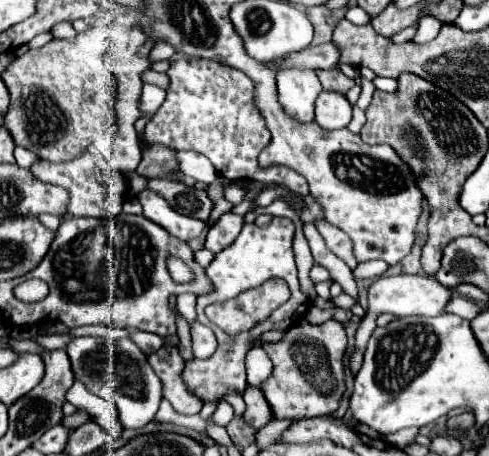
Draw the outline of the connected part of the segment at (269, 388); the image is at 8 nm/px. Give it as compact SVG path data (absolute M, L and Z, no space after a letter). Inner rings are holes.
M305 319L295 323L285 339L275 345L265 345L273 361L273 373L261 383L261 391L269 401L273 419L285 417L321 417L333 415L345 393L343 355L347 349L347 335L339 321L329 319L323 325L311 325Z

